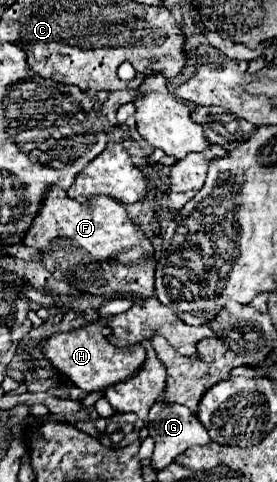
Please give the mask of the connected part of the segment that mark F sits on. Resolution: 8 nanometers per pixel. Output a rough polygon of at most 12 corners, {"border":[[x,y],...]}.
{"border":[[50,187],[22,243],[78,291],[154,295],[126,209]]}

